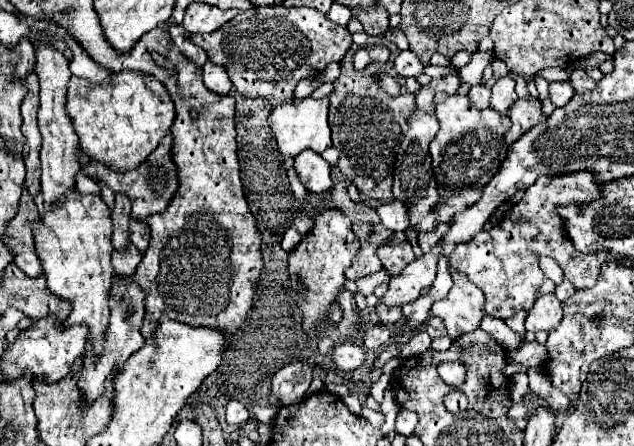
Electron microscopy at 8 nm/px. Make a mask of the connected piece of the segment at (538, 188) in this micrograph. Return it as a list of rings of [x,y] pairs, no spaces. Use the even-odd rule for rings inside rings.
[[[567,174],[561,178],[537,178],[519,204],[515,204],[501,224],[493,226],[489,232],[477,232],[467,244],[455,246],[449,256],[451,268],[463,272],[471,282],[475,282],[485,292],[485,314],[507,320],[515,312],[529,310],[537,298],[537,294],[549,294],[555,290],[555,284],[545,278],[539,268],[539,256],[553,258],[567,280],[579,290],[585,290],[597,282],[597,274],[601,264],[609,258],[605,250],[597,254],[581,254],[573,250],[573,244],[565,238],[565,230],[561,230],[561,218],[557,218],[555,208],[563,204],[585,204],[593,198],[599,198],[599,186],[593,182],[591,174]]]

